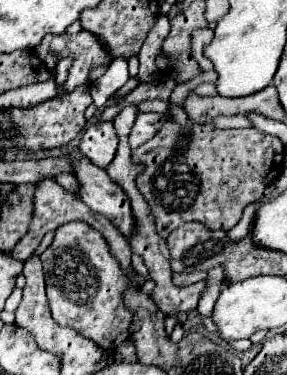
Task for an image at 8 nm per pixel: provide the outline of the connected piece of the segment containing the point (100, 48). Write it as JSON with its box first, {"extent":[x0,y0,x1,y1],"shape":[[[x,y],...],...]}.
{"extent":[36,31,108,91],"shape":[[[80,31],[76,35],[46,35],[36,47],[36,55],[44,59],[50,51],[56,51],[60,57],[74,59],[74,65],[64,83],[66,91],[74,91],[78,85],[86,85],[90,69],[108,61],[104,45],[86,31]]]}

